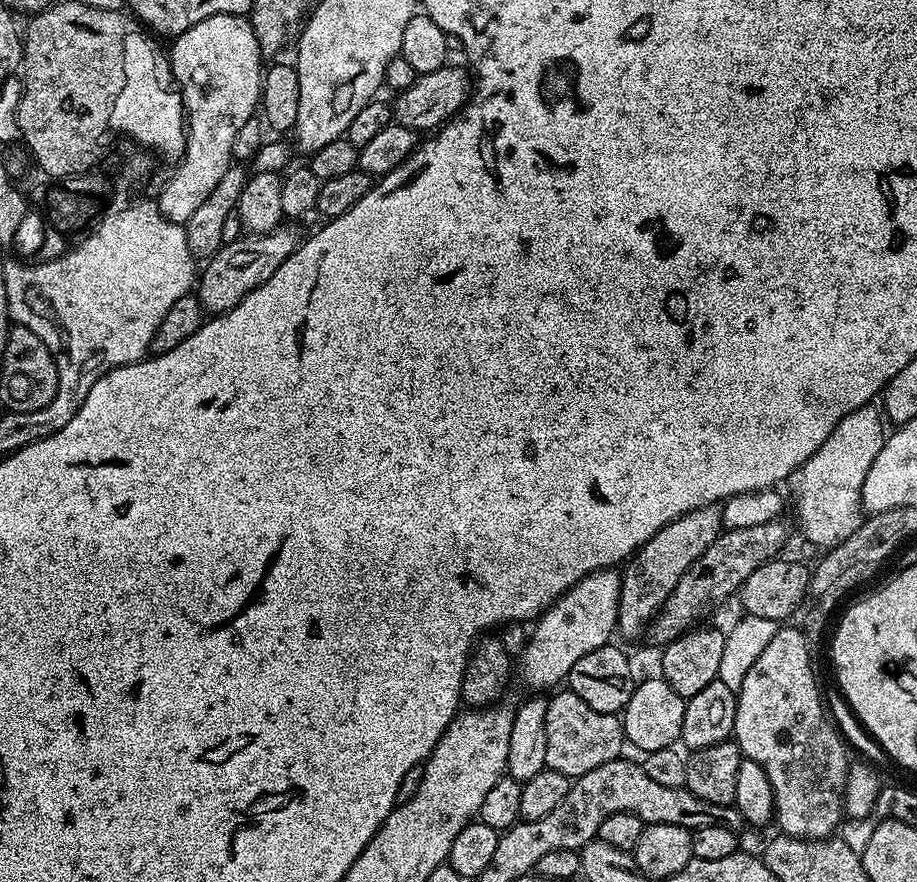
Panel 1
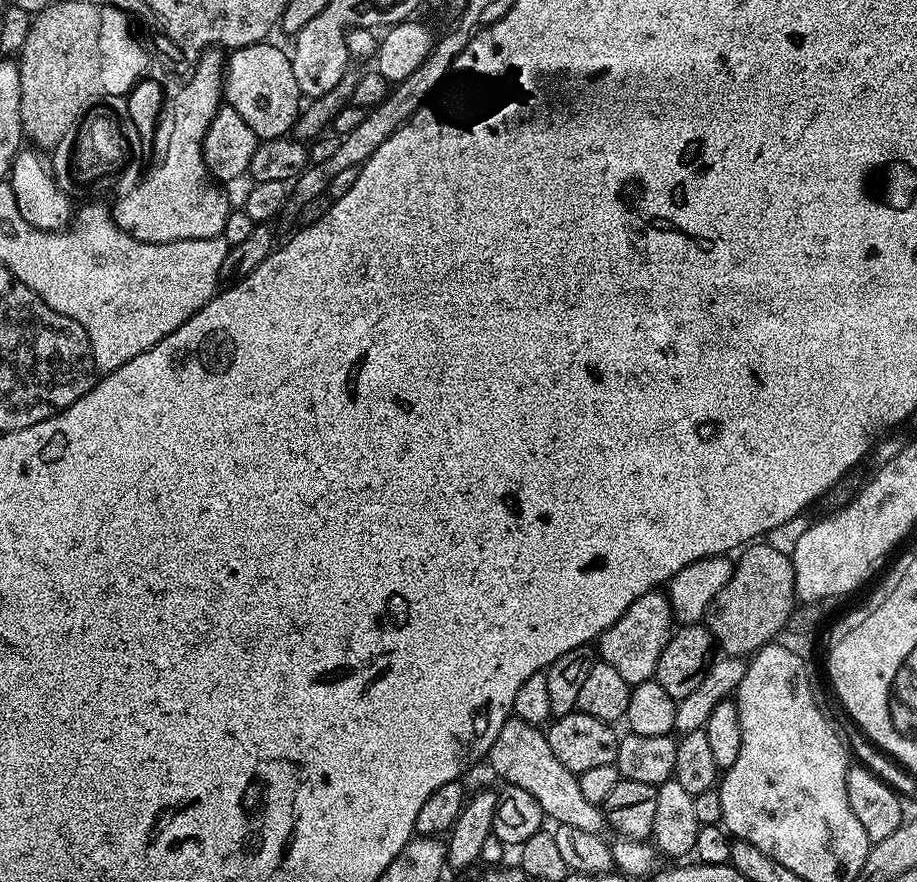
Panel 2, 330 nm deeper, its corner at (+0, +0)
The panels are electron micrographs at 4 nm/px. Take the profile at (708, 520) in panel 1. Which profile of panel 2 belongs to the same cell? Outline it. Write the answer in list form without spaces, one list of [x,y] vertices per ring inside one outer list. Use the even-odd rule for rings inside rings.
[[[663,591],[647,592],[638,598],[598,638],[600,644],[599,659],[605,664],[612,664],[622,678],[626,678],[629,686],[635,686],[653,679],[658,666],[658,658],[662,658],[662,650],[666,650],[666,642],[670,642],[674,631],[674,613],[672,602]]]

